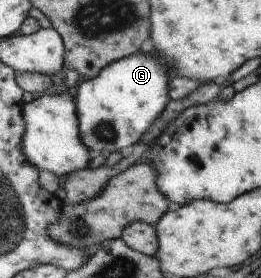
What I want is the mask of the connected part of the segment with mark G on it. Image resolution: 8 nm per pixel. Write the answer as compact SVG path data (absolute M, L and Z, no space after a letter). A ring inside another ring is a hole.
M144 49L109 63L91 79L77 83L74 97L79 137L93 155L101 151L124 151L137 142L161 115L170 99L167 96L168 67Z

